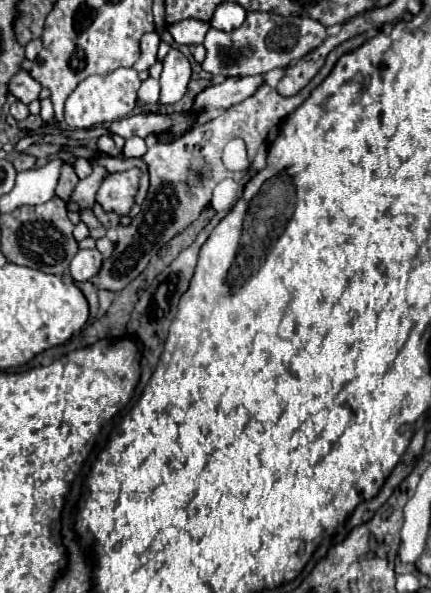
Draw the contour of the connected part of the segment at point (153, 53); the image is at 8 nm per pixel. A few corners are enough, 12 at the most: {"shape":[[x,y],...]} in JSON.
{"shape":[[145,33],[135,71],[149,71],[157,63],[159,35]]}

